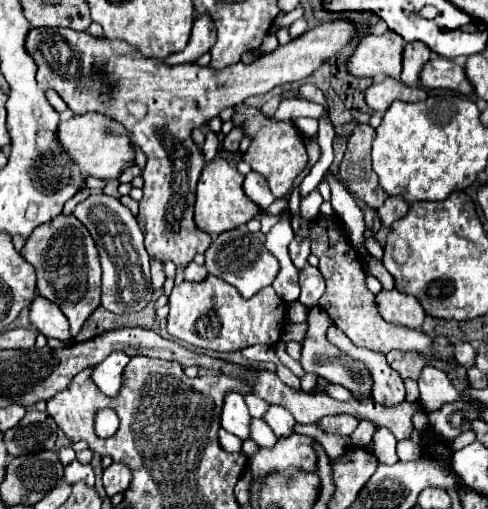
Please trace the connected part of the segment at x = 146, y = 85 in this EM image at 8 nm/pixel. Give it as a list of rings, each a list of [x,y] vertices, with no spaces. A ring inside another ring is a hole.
[[[326,21],[248,65],[236,63],[220,71],[196,63],[166,67],[158,59],[142,57],[132,45],[92,37],[68,27],[34,27],[28,31],[24,47],[38,67],[38,83],[44,89],[54,89],[74,113],[96,111],[120,121],[130,133],[130,141],[146,153],[146,167],[140,173],[144,179],[144,197],[136,217],[144,233],[144,245],[152,259],[186,267],[212,241],[208,233],[194,225],[192,217],[194,191],[204,167],[204,155],[190,137],[192,129],[202,127],[222,109],[236,107],[252,95],[264,95],[286,83],[304,81],[354,37],[358,37],[354,21]]]

